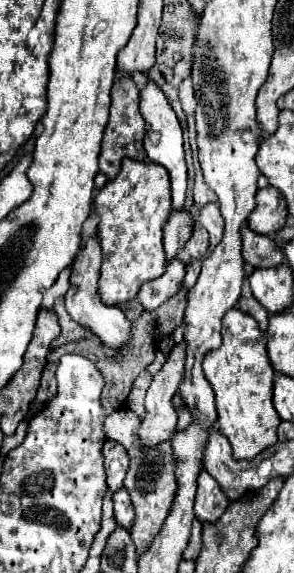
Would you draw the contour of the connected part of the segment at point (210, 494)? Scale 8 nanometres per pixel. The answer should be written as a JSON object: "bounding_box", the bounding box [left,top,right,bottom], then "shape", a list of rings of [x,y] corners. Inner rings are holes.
{"bounding_box":[194,471,230,521],"shape":[[[202,471],[198,475],[198,493],[196,493],[196,503],[194,503],[196,517],[200,521],[218,521],[222,513],[226,511],[228,503],[230,499],[220,489],[218,481],[214,481],[208,471]]]}

